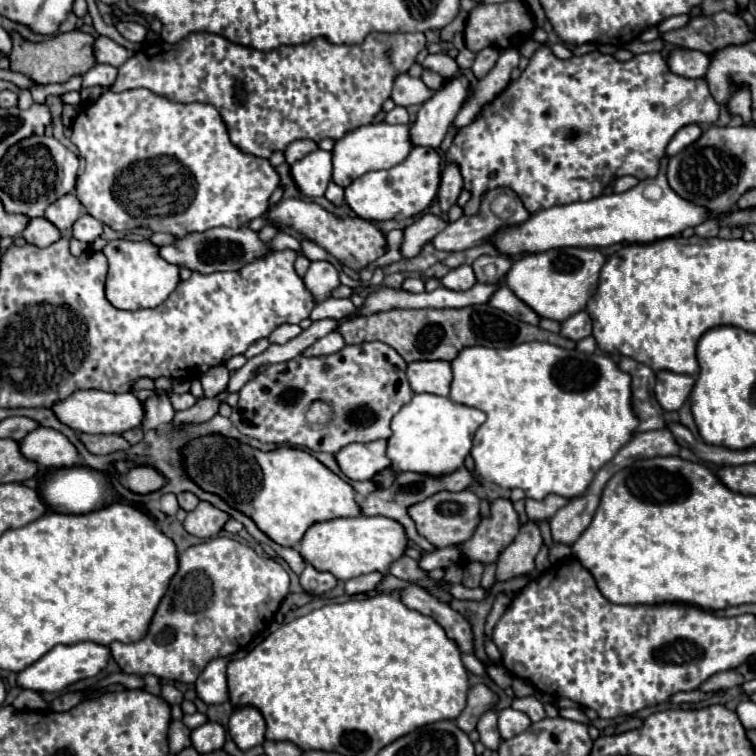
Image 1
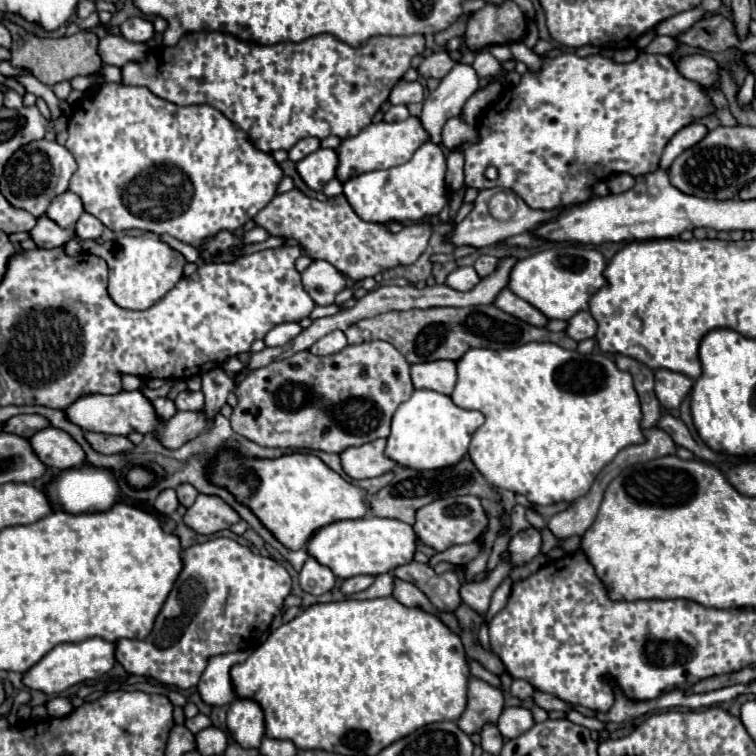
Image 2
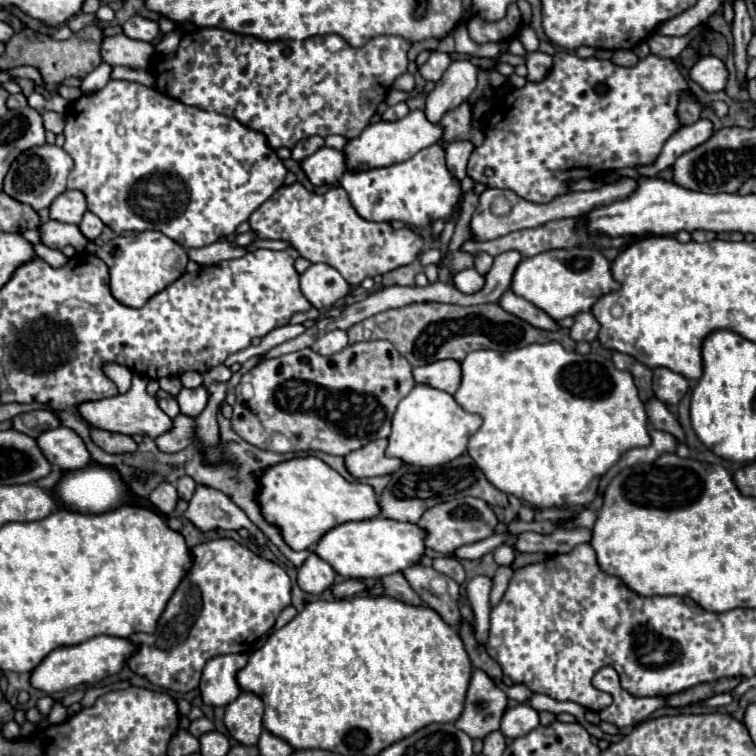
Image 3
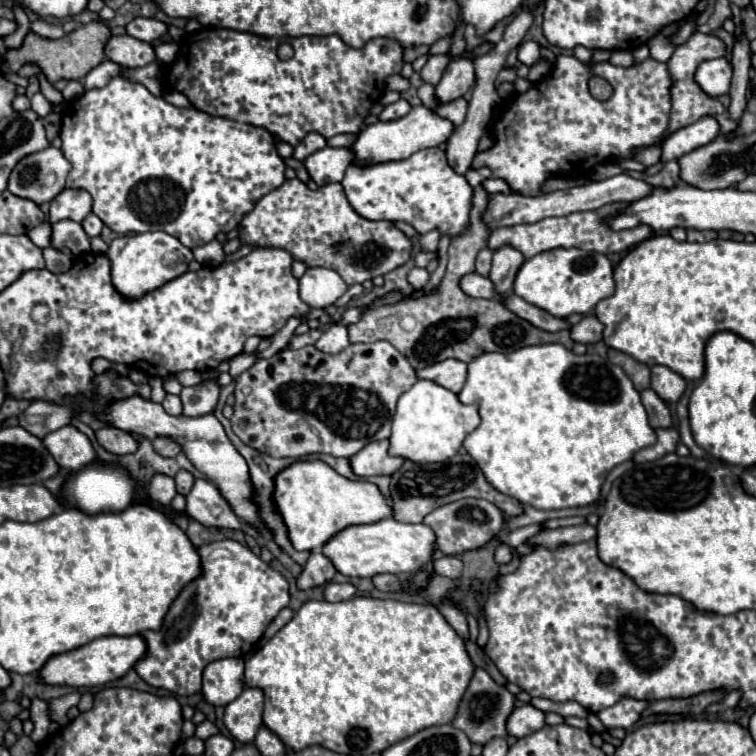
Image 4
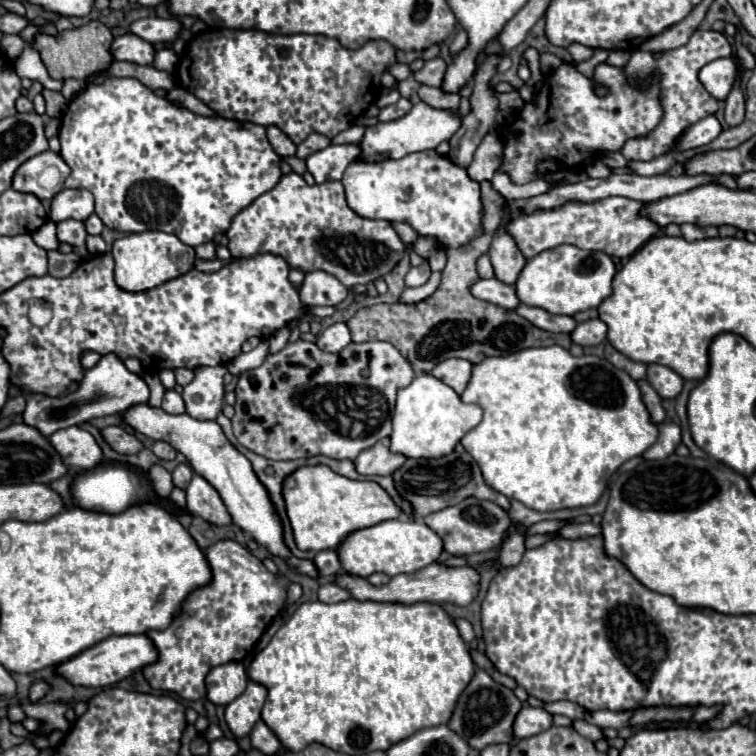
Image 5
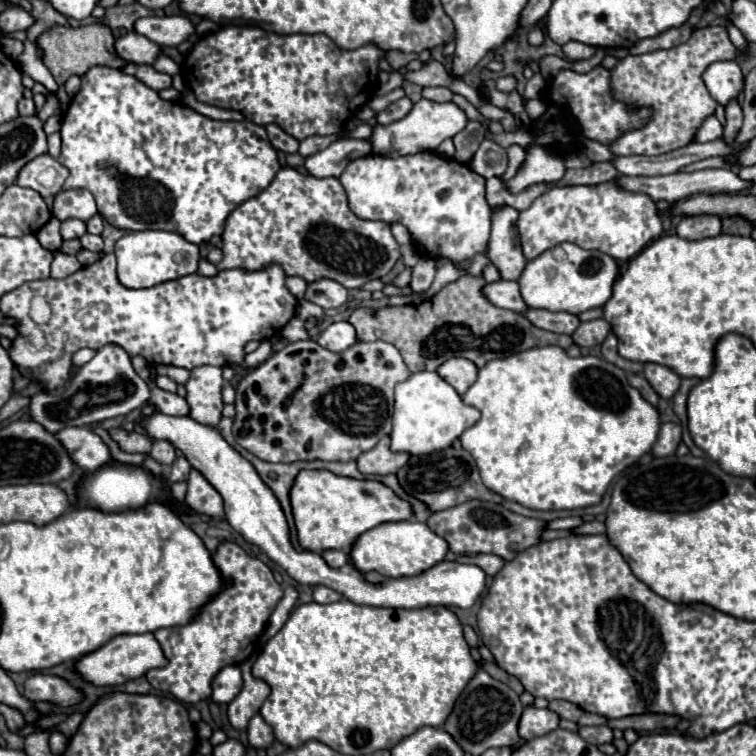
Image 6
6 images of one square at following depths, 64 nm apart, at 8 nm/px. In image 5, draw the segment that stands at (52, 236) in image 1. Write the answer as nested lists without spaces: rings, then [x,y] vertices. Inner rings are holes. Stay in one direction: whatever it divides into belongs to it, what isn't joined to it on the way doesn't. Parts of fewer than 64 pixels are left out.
[[[64,220],[64,222],[58,222],[58,240],[60,242],[68,242],[74,246],[74,252],[78,256],[84,256],[88,250],[86,250],[86,228],[80,220]]]

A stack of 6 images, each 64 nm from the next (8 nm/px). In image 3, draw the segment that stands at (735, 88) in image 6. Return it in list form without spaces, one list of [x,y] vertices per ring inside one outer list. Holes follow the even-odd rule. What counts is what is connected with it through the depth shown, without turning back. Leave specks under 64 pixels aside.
[[[702,56],[688,72],[690,80],[694,80],[706,92],[720,92],[728,82],[728,70],[724,62],[716,56]]]

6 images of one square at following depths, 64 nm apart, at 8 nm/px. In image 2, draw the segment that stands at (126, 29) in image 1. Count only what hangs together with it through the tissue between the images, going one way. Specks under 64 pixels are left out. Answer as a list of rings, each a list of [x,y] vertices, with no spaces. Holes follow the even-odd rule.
[[[134,16],[134,18],[128,18],[122,26],[122,36],[126,40],[132,40],[132,42],[148,42],[152,36],[154,36],[154,24],[140,18],[140,16]]]

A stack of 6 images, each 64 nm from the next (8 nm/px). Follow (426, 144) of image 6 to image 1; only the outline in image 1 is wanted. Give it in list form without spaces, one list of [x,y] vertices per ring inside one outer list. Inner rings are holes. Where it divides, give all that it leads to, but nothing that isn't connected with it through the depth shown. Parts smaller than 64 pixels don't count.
[[[410,122],[408,124],[366,124],[352,132],[348,132],[344,138],[340,138],[332,150],[334,154],[334,172],[332,180],[346,188],[352,180],[360,178],[366,172],[372,170],[388,170],[400,162],[404,162],[412,150],[410,142]]]

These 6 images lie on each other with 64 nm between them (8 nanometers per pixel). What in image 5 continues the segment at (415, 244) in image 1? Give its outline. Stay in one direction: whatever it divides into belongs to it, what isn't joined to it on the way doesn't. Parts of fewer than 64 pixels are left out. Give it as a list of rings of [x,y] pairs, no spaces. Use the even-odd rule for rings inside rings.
[[[282,174],[276,188],[258,196],[248,208],[240,210],[226,232],[228,236],[228,250],[232,260],[242,260],[256,254],[276,254],[288,262],[290,268],[298,268],[300,272],[308,274],[314,270],[328,272],[336,276],[346,288],[354,288],[358,284],[368,284],[386,276],[406,254],[406,246],[394,232],[392,224],[386,220],[366,220],[352,212],[346,204],[344,188],[336,180],[328,180],[324,184],[308,186],[306,180],[296,174]]]

